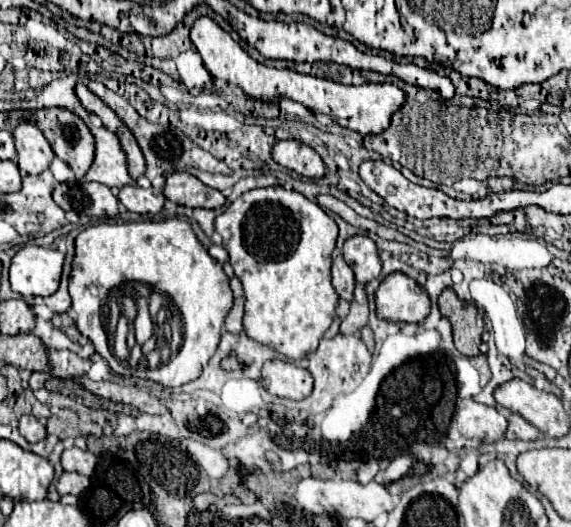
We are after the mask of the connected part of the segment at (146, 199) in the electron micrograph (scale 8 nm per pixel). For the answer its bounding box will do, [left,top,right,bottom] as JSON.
[117,185,165,213]

